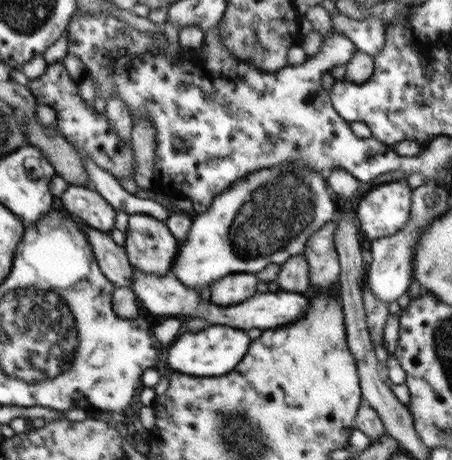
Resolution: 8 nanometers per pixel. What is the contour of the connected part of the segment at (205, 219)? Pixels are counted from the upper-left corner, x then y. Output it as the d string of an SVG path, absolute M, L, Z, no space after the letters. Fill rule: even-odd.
M285 162L247 174L216 195L203 213L193 215L187 239L179 241L171 272L201 294L207 293L214 281L229 273L257 273L270 263L285 263L291 255L301 254L309 237L325 225L325 221L331 222L333 213L337 212L327 189L326 175L309 169L303 162Z

